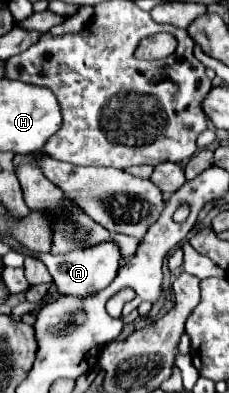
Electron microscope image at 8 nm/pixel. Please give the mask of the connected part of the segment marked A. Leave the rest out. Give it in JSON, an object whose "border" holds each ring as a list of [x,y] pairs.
{"border":[[[113,239],[109,241],[103,241],[95,247],[87,247],[87,249],[77,249],[77,251],[71,251],[71,253],[65,253],[65,255],[53,255],[53,253],[33,253],[37,259],[41,259],[51,277],[53,277],[53,283],[55,287],[59,289],[59,293],[65,293],[65,295],[89,295],[93,291],[99,291],[103,287],[107,287],[113,277],[117,275],[117,269],[119,269],[119,261],[121,261],[121,253],[119,253],[119,247]]]}

